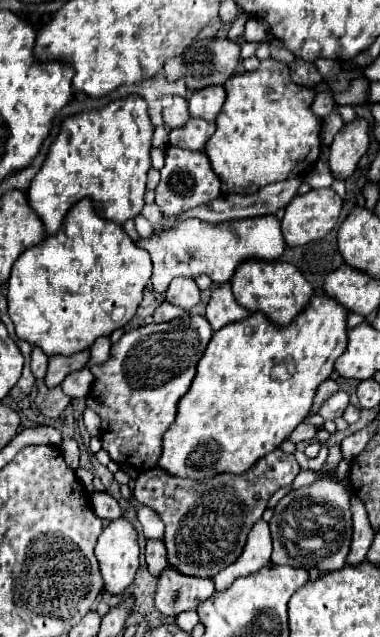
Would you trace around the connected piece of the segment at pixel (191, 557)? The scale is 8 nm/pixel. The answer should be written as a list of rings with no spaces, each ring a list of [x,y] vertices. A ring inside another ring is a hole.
[[[276,449],[240,475],[220,473],[200,481],[168,477],[164,469],[152,467],[138,475],[132,495],[142,505],[160,513],[166,525],[164,543],[168,549],[168,563],[184,575],[214,577],[218,571],[226,569],[238,559],[248,531],[266,511],[272,493],[284,485],[292,485],[298,471],[300,465],[296,463],[294,455]]]

